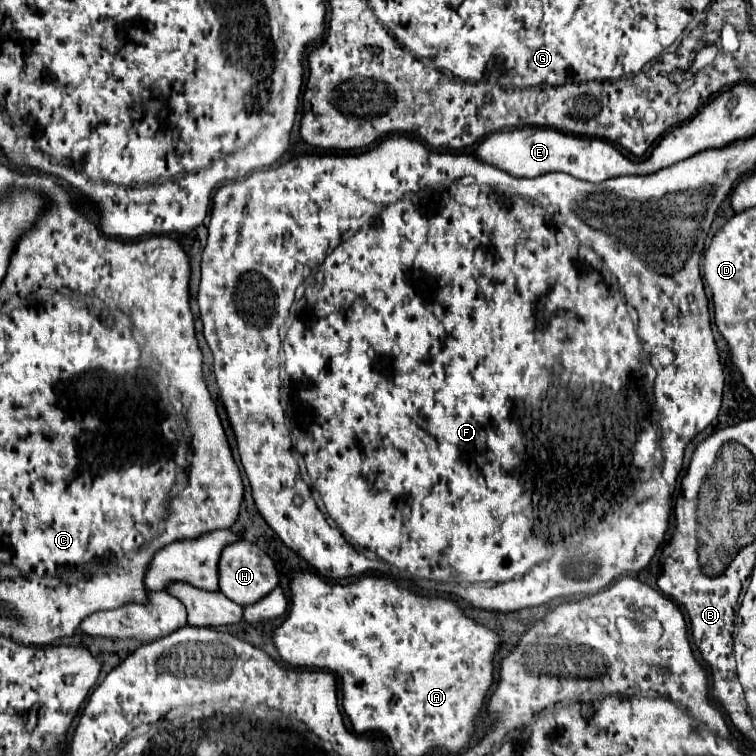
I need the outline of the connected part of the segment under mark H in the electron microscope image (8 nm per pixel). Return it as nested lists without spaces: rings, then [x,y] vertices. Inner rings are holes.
[[[236,541],[222,549],[218,565],[218,587],[230,601],[238,605],[252,603],[268,595],[268,591],[272,591],[276,585],[278,585],[278,573],[274,561],[266,553],[262,553],[256,545],[248,541]]]

